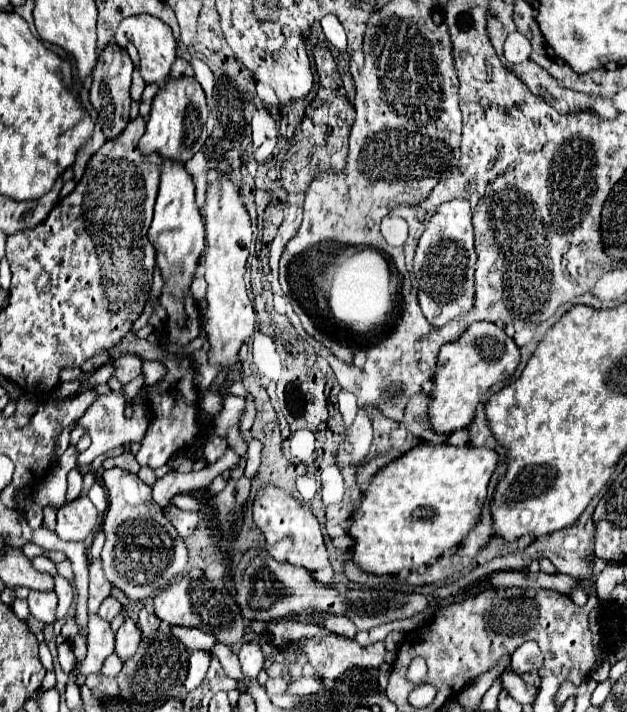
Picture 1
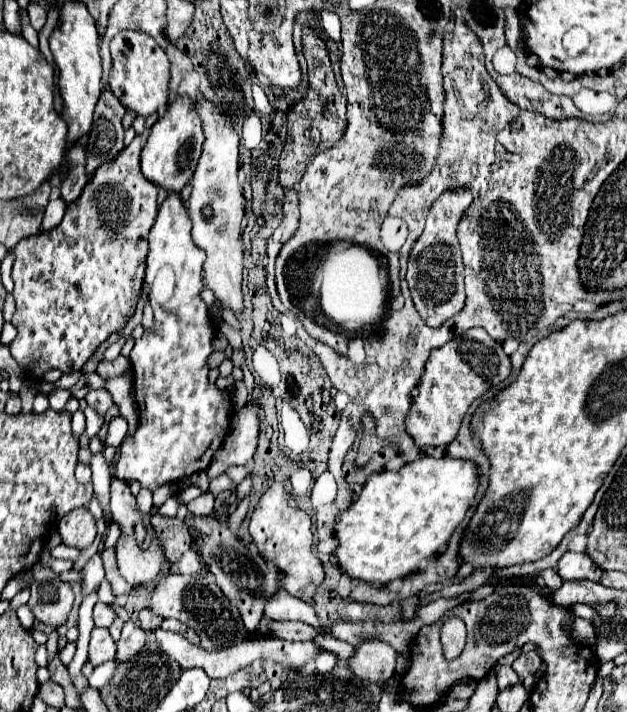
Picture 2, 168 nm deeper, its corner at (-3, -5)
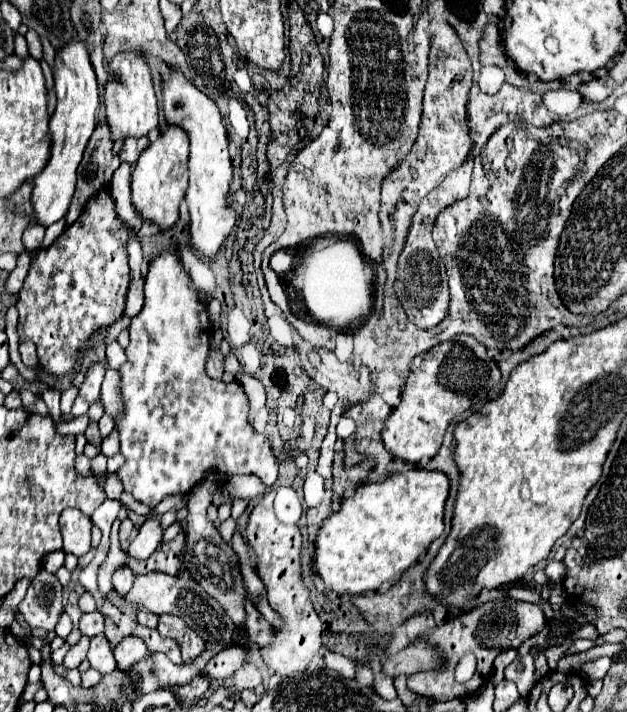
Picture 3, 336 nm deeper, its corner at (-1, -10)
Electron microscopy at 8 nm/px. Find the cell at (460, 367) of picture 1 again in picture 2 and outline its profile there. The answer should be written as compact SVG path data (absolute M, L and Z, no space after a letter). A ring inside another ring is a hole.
M469 329L461 337L455 337L449 343L445 343L443 347L433 349L431 357L429 357L429 363L425 365L425 375L423 375L423 379L419 383L419 397L413 399L411 411L409 411L407 419L405 419L409 435L415 439L415 443L419 443L419 447L449 445L457 437L461 421L463 421L467 409L471 407L471 403L477 397L481 397L485 391L489 391L493 385L507 379L509 373L511 373L509 355L505 355L503 345L499 341L495 341L485 329Z

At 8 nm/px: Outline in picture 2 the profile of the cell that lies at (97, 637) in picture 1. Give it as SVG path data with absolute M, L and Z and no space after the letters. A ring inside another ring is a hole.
M95 627L89 641L89 661L93 663L93 667L97 667L109 659L115 659L115 641L111 639L107 629Z

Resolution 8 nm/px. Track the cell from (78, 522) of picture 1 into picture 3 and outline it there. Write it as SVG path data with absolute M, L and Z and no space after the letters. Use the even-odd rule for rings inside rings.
M63 510L59 516L59 528L63 534L63 550L77 558L85 556L91 548L93 522L79 510Z

